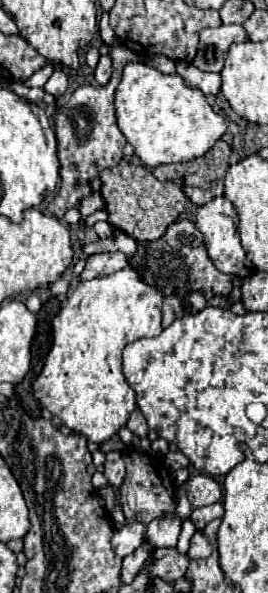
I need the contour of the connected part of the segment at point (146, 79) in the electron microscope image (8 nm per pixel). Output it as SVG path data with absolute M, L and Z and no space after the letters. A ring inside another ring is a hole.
M126 63L114 105L120 131L146 167L202 157L226 131L224 117L212 111L200 89L188 87L180 75L164 75L146 63Z

